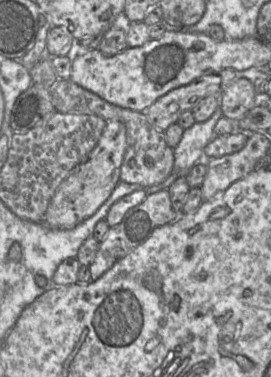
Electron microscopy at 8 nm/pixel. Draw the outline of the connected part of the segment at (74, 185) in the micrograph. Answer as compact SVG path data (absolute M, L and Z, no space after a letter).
M107 120L102 135L88 159L75 167L56 189L42 224L52 229L69 230L92 216L120 182L120 168L125 150L126 128L124 124Z

